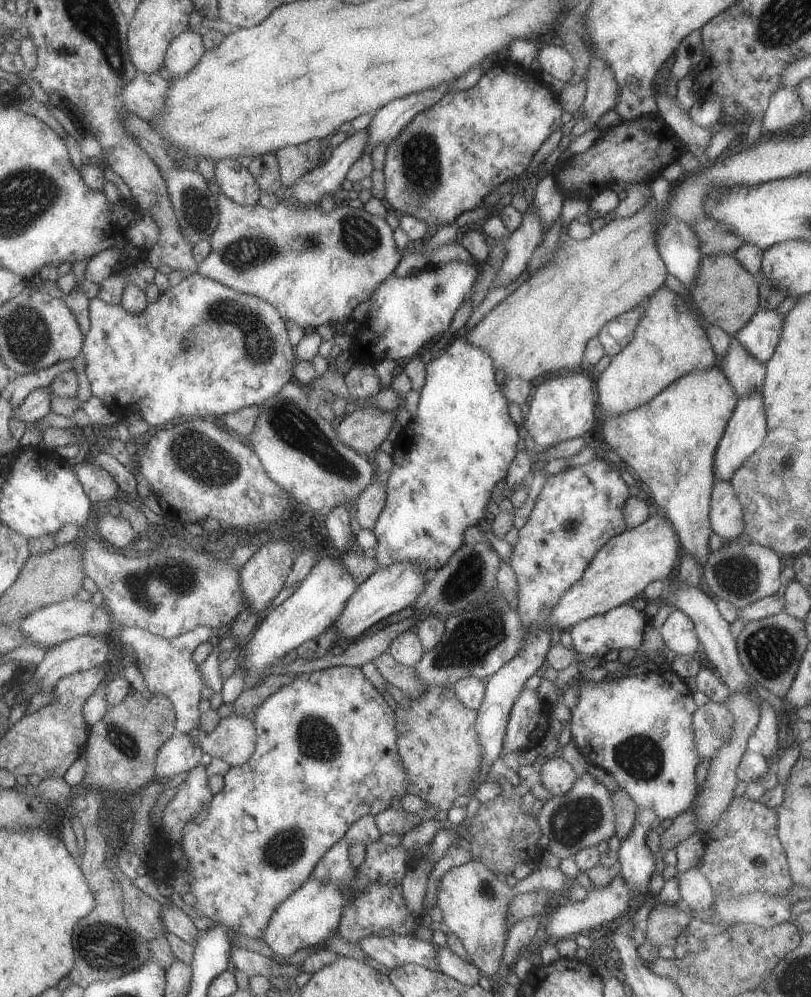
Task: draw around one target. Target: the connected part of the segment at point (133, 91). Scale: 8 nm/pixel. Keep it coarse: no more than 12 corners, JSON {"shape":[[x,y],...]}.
{"shape":[[139,73],[124,88],[128,112],[152,123],[166,106],[169,82]]}

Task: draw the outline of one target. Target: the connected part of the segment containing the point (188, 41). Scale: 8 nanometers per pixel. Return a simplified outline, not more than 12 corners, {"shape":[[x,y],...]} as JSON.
{"shape":[[183,32],[164,54],[168,74],[187,74],[205,52],[200,33]]}

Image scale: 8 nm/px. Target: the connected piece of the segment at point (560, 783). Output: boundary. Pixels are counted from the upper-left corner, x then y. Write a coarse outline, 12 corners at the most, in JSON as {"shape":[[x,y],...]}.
{"shape":[[547,757],[540,782],[552,796],[565,794],[577,779],[561,757]]}

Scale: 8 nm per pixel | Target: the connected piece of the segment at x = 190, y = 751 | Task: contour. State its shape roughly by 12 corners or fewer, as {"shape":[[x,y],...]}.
{"shape":[[187,734],[169,738],[157,753],[156,781],[188,772],[203,754]]}

